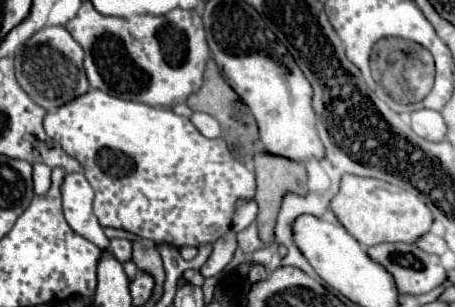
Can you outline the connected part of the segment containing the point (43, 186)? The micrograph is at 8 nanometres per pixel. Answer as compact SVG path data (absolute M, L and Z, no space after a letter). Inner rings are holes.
M36 163L34 165L34 191L36 195L42 195L50 189L50 173L52 169L44 163Z

